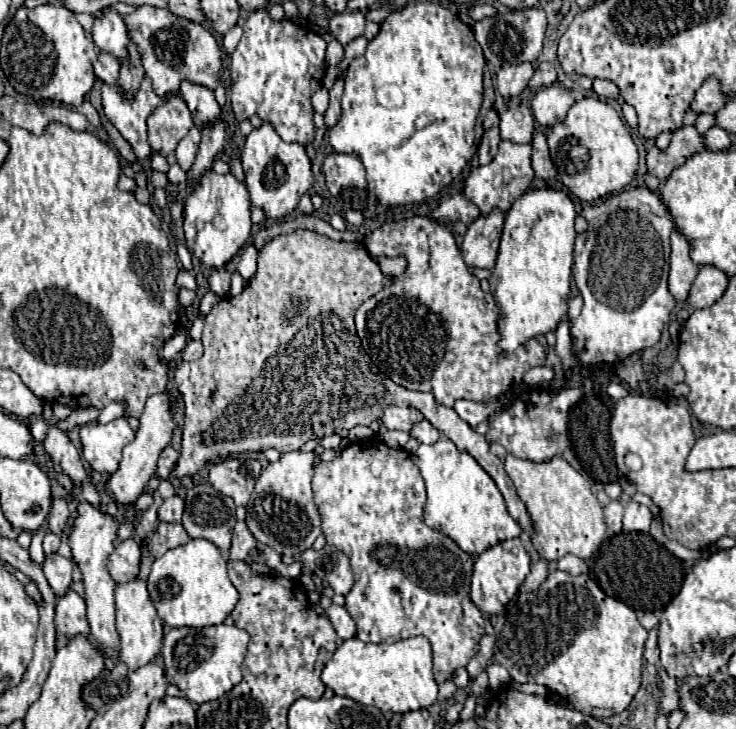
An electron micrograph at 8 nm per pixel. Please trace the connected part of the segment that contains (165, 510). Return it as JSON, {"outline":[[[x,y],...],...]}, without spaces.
{"outline":[[[171,496],[167,498],[161,508],[159,508],[159,520],[165,520],[165,522],[181,522],[181,516],[183,516],[183,498],[181,496]]]}

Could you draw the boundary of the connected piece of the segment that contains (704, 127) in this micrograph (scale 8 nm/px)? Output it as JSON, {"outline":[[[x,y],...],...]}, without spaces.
{"outline":[[[699,114],[695,120],[695,128],[699,134],[705,134],[711,126],[715,126],[715,116],[713,114]]]}

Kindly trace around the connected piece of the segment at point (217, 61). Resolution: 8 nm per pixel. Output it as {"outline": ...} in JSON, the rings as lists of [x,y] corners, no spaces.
{"outline":[[[139,6],[133,14],[125,16],[125,24],[131,40],[137,44],[145,74],[151,78],[155,94],[159,96],[165,96],[169,92],[177,94],[181,80],[191,80],[215,90],[215,86],[219,84],[223,52],[219,50],[215,36],[201,24],[177,18],[169,10],[153,6]]]}

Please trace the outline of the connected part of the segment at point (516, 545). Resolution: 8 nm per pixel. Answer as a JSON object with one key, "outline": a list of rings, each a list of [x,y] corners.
{"outline":[[[511,538],[505,542],[499,542],[497,546],[487,548],[483,554],[475,558],[473,564],[473,576],[471,576],[471,600],[473,604],[487,616],[501,612],[509,600],[513,600],[518,593],[521,582],[525,580],[529,572],[529,554],[523,548],[523,542],[519,538]]]}

